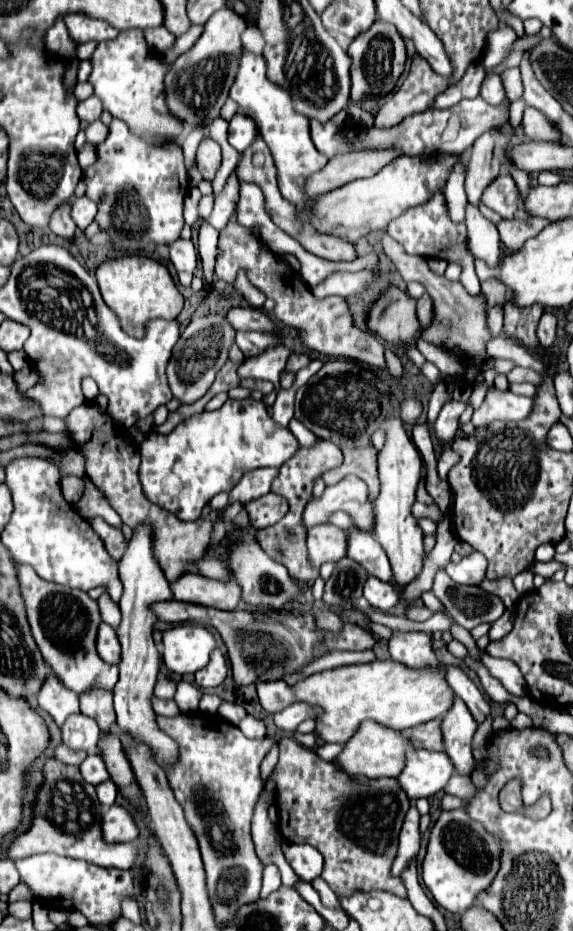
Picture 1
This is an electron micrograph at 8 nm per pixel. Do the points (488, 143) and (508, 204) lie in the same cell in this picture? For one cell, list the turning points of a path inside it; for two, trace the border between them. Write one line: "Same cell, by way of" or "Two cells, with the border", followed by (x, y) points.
Two cells, with the border (481, 204), (481, 198), (484, 194), (484, 191), (503, 172)

